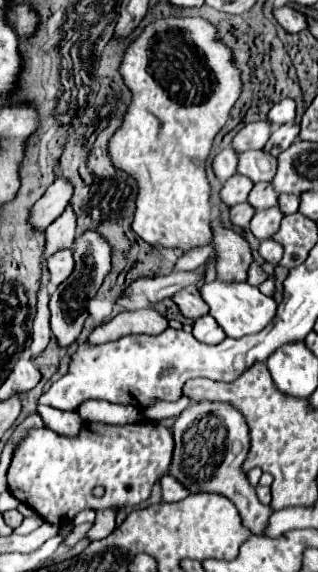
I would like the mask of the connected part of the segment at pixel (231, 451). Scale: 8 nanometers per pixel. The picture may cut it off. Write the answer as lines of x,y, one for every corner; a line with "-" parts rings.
200,402
188,406
174,422
174,458
170,474
180,480
192,494
224,494
240,512
242,524
256,536
264,536
272,508
260,504
246,474
240,470
248,452
248,426
238,410
222,402

